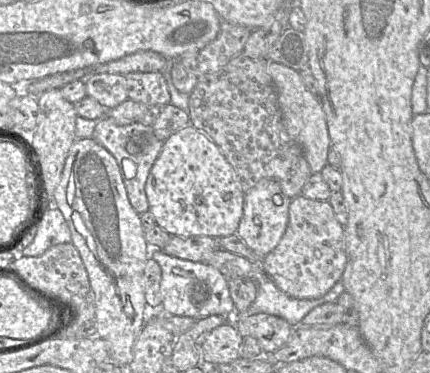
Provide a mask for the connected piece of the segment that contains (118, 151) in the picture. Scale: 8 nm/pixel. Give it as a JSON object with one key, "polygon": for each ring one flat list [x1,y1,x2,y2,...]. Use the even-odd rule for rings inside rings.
{"polygon":[[105,115,97,120,92,138,115,158,128,199,134,210,138,214,148,211,149,204,145,193,145,184,164,143,155,136,152,126,146,126,141,122,121,126]]}

